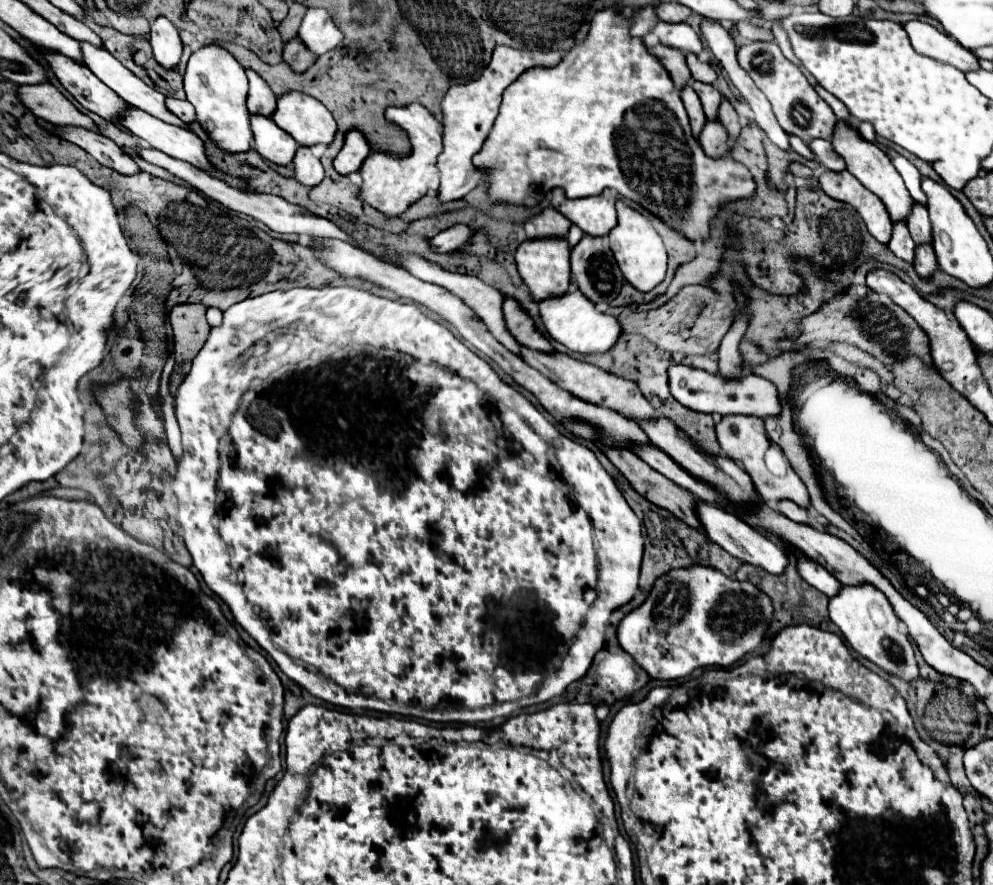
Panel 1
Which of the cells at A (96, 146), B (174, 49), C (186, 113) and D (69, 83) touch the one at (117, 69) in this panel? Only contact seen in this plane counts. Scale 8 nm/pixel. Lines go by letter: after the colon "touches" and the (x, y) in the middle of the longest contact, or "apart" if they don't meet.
A: apart
B: apart
C: touches (173, 112)
D: touches (107, 85)

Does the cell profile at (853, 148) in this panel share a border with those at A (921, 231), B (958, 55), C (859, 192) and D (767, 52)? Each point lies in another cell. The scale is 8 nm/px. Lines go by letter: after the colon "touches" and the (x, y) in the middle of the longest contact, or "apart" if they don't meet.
A: touches (909, 211)
B: apart
C: touches (871, 192)
D: touches (832, 130)

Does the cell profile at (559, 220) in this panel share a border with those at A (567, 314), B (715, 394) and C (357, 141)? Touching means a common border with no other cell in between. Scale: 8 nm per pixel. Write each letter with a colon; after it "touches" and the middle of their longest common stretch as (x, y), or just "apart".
A: apart
B: apart
C: apart

